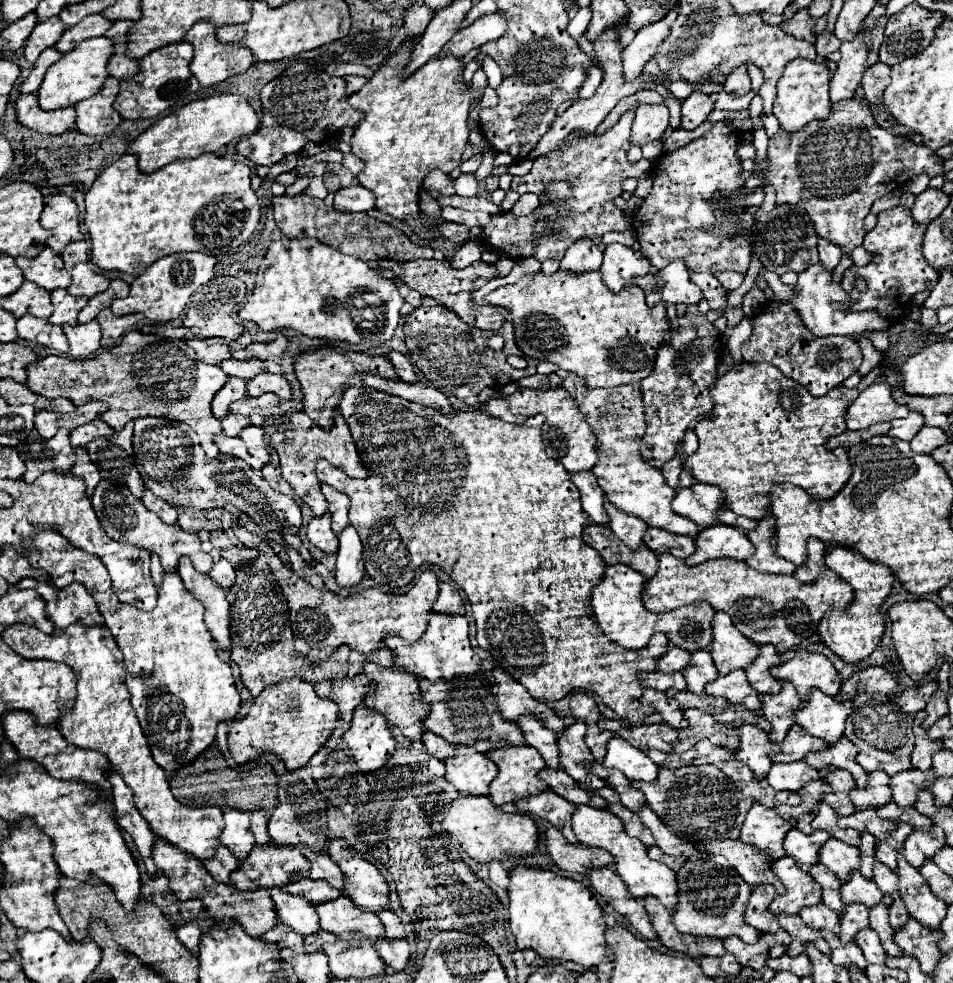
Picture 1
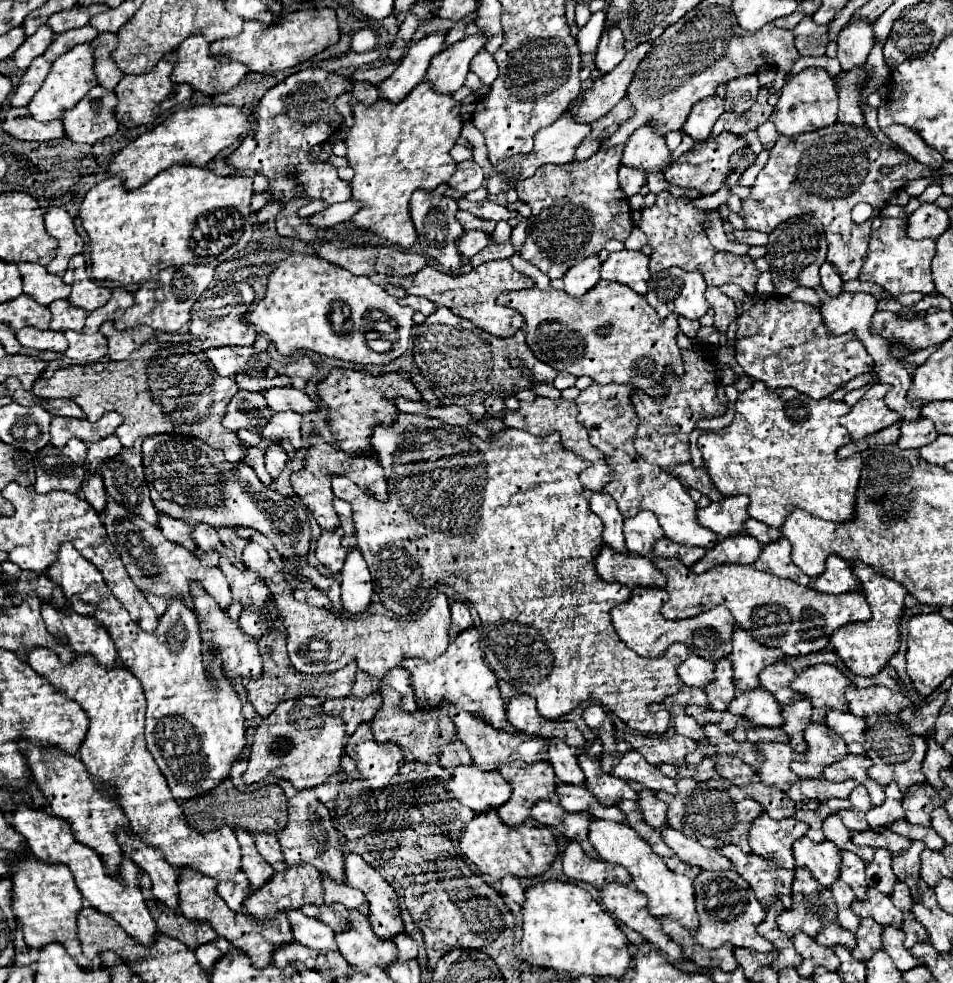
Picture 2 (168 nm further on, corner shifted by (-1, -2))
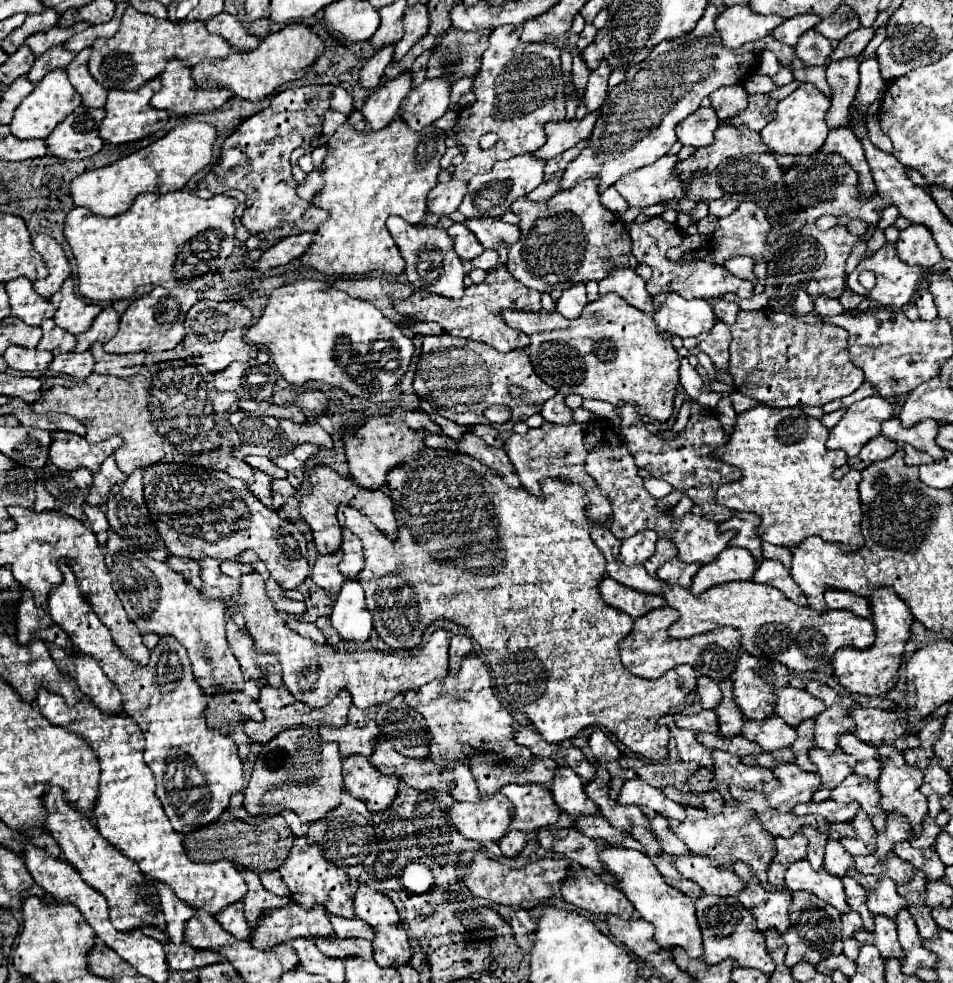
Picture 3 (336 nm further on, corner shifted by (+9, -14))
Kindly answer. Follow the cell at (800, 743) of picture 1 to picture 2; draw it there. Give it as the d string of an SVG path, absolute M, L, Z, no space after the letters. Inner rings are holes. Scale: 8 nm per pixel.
M810 724L804 732L808 742L806 762L794 762L792 770L802 778L824 778L824 768L844 760L850 752L846 742L822 724Z

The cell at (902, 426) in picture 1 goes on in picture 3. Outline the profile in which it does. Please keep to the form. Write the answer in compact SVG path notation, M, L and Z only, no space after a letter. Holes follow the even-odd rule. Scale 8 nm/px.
M910 444L904 446L904 462L906 464L914 464L914 466L920 466L920 464L928 464L932 460L932 456L928 452L922 452L922 450L916 450L912 448Z

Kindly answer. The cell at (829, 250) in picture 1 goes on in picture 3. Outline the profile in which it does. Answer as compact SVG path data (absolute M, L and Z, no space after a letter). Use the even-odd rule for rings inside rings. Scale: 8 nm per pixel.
M822 294L814 300L814 312L818 316L836 316L836 314L842 314L844 308L840 306L840 302L836 298L828 298Z

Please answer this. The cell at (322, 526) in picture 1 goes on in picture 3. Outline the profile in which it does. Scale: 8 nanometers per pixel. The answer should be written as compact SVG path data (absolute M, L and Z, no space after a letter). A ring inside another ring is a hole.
M334 552L334 554L320 554L316 558L316 564L312 568L312 580L324 588L328 594L338 594L338 590L342 588L342 582L346 580L342 576L342 572L338 570L338 562L342 560L342 552Z

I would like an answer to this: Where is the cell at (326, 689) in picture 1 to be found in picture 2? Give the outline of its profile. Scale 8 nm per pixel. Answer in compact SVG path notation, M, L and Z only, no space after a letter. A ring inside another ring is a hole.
M374 692L364 700L358 700L358 698L352 698L352 696L324 700L322 708L324 708L326 714L342 718L342 722L346 726L346 734L350 736L350 734L354 734L358 724L362 724L362 722L370 724L372 722L380 704L382 704L382 696L380 696L380 692Z

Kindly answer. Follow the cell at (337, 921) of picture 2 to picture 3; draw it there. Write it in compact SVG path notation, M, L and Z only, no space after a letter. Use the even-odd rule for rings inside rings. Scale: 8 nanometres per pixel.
M312 938L314 944L326 956L346 958L346 954L356 954L362 958L372 958L372 942L362 938Z

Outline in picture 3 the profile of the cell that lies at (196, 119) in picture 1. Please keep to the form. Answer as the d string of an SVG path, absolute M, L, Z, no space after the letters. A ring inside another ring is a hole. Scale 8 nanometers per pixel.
M182 122L164 134L154 144L116 160L110 166L96 168L78 176L72 186L70 194L76 206L86 206L96 214L102 216L118 216L126 212L134 198L144 192L172 192L186 186L186 182L200 170L204 170L212 162L212 148L216 142L216 128L206 122Z

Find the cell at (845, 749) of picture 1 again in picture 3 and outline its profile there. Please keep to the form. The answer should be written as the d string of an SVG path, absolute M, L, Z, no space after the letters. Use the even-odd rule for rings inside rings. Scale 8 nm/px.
M850 774L840 786L836 786L832 790L832 796L830 798L832 800L838 800L838 802L852 802L852 800L856 800L868 812L874 828L876 830L884 830L886 812L882 808L878 808L880 794L878 794L876 782L868 780L866 776Z

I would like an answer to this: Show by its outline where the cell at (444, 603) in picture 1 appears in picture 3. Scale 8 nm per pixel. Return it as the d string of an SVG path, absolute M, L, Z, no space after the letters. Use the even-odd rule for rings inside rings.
M454 634L450 638L450 650L448 650L448 656L450 656L450 672L458 670L458 662L472 652L472 640L464 634Z

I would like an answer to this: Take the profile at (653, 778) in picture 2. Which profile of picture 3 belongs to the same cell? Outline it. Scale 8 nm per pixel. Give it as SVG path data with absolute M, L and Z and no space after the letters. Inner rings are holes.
M630 778L622 784L620 794L618 794L618 802L620 804L636 804L636 806L648 806L654 812L666 816L666 818L676 818L676 820L684 820L684 808L672 800L668 800L662 790L652 788L650 784L646 784L644 780Z

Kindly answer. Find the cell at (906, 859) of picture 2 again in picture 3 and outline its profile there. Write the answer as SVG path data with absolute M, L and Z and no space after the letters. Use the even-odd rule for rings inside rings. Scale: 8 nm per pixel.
M916 870L912 880L906 884L898 884L896 890L898 894L902 894L902 898L906 898L908 902L918 902L922 904L922 886L926 886L926 876L922 874L922 870Z

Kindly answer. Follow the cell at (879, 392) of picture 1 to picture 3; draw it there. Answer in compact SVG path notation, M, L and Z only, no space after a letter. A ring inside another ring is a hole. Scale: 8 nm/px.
M868 396L854 402L842 420L830 430L828 448L840 448L850 458L856 456L872 438L880 434L880 424L894 416L892 402L882 396Z

